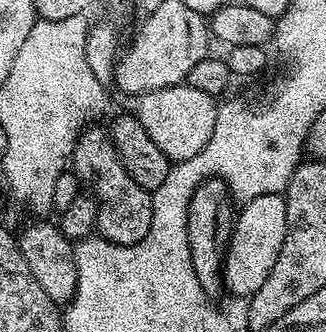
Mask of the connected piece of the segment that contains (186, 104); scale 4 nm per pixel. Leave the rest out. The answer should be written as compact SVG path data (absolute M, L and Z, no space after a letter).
M186 83L140 94L125 93L117 89L112 92L111 101L121 111L134 111L153 143L173 163L197 155L216 129L218 100Z

